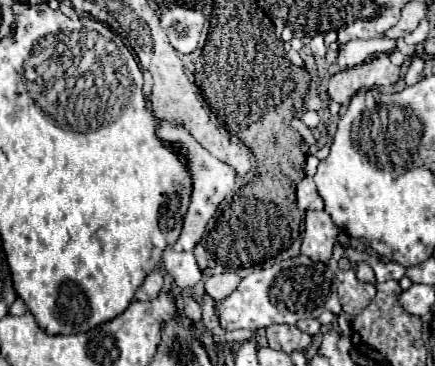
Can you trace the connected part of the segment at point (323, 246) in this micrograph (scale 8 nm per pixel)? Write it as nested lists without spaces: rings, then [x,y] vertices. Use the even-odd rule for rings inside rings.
[[[307,210],[301,256],[309,256],[315,262],[329,262],[337,234],[339,228],[335,228],[327,212]]]

